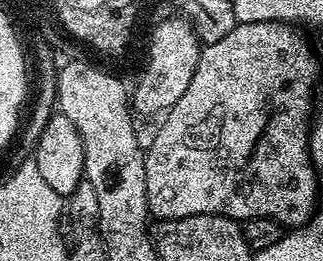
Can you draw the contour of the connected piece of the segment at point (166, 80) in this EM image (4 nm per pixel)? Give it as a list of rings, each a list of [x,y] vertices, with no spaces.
[[[167,23],[167,26],[160,27],[159,31],[151,32],[149,40],[148,64],[136,83],[136,92],[133,90],[130,95],[131,110],[137,116],[159,116],[175,105],[178,97],[186,93],[190,77],[194,77],[202,46],[199,39],[193,39],[192,32],[183,23]]]

